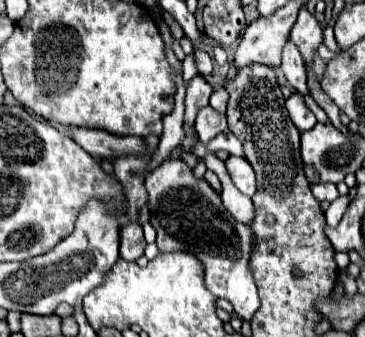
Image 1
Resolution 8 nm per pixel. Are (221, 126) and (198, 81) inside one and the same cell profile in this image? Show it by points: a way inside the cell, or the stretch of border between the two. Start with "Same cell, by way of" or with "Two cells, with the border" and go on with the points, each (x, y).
Two cells, with the border (194, 124), (197, 114), (205, 106), (210, 105)

